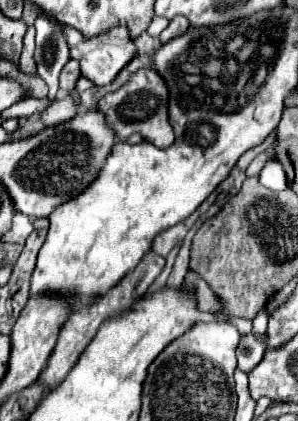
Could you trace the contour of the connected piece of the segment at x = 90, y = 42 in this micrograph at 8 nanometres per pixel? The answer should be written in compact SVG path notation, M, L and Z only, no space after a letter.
M58 24L58 28L60 28L62 36L66 36L66 42L70 44L72 58L80 62L82 76L98 86L110 84L110 72L122 70L136 56L136 48L134 48L134 42L132 42L126 26L114 26L108 32L94 36L94 38L84 38L76 28L70 28L66 24Z

